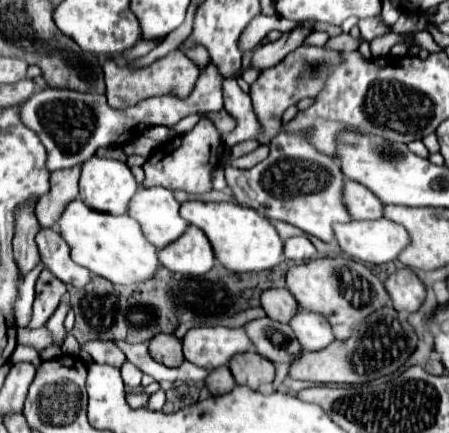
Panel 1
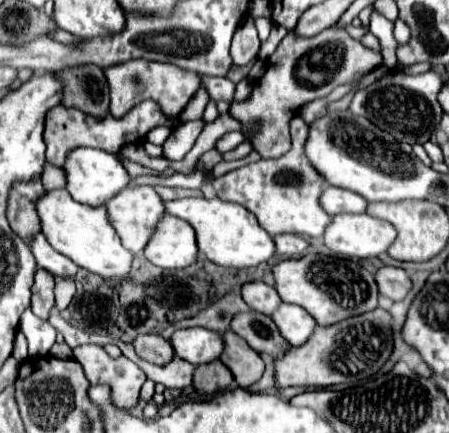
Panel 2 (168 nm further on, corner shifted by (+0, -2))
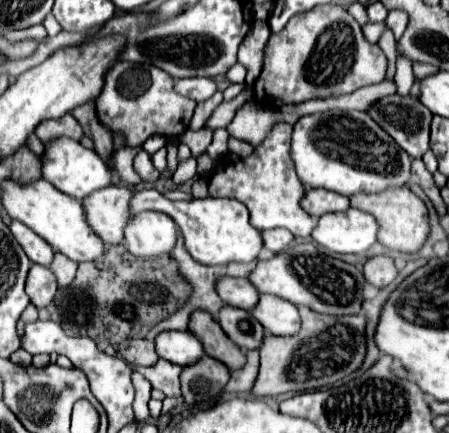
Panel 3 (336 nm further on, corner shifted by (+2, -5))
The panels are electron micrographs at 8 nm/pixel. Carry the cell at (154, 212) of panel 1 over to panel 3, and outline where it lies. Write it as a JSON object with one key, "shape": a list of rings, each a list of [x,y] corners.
{"shape":[[[114,184],[100,192],[92,192],[92,196],[82,202],[88,212],[88,224],[92,224],[98,236],[102,236],[108,244],[122,244],[124,228],[132,220],[132,196],[134,190]]]}

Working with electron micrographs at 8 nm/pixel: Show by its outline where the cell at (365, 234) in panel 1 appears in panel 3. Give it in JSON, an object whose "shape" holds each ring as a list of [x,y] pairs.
{"shape":[[[350,208],[348,212],[332,212],[318,218],[318,226],[312,232],[312,238],[330,252],[336,254],[366,254],[370,246],[378,240],[378,222],[372,214]]]}

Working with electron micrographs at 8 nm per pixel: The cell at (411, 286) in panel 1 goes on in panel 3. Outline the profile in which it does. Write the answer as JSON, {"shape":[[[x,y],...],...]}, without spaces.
{"shape":[[[374,256],[368,258],[364,264],[364,276],[366,280],[376,288],[386,288],[390,282],[396,280],[398,268],[394,266],[394,260],[388,256]]]}

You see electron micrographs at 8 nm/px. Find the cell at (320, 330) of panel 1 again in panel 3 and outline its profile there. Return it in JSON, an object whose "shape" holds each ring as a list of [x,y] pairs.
{"shape":[[[262,294],[260,304],[252,314],[256,316],[256,320],[260,320],[266,332],[274,336],[296,336],[300,332],[298,308],[288,300]]]}

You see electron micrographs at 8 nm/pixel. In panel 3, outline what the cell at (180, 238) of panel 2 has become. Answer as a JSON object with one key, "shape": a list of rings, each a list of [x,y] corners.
{"shape":[[[140,212],[124,230],[126,248],[140,258],[158,258],[172,252],[178,240],[176,222],[160,212]]]}

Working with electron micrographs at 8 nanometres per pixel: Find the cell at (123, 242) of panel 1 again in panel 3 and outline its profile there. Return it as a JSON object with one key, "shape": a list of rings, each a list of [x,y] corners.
{"shape":[[[40,178],[36,184],[26,184],[20,188],[20,184],[12,184],[12,180],[4,182],[4,196],[2,204],[8,210],[8,214],[34,230],[40,238],[44,238],[56,252],[68,256],[74,262],[96,262],[104,256],[104,240],[90,228],[86,222],[86,212],[80,200],[74,200],[60,190],[56,190],[48,180]]]}

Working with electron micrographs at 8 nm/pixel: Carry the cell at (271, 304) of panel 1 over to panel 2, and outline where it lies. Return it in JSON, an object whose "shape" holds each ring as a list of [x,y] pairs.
{"shape":[[[250,281],[242,285],[242,299],[252,311],[258,311],[264,315],[272,315],[274,309],[278,309],[278,305],[282,303],[276,289],[262,281]]]}

